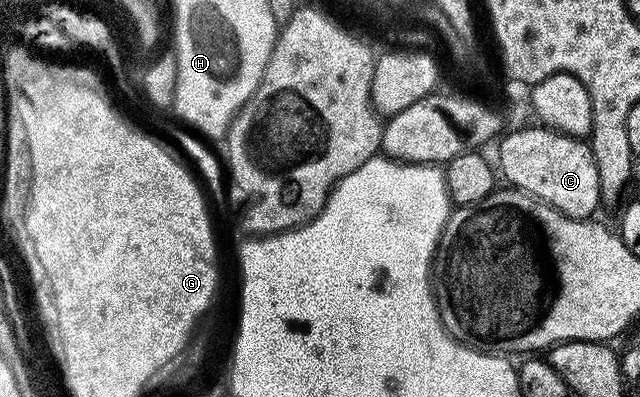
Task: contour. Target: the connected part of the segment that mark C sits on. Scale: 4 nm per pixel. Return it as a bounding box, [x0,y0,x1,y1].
[496,126,601,220]

